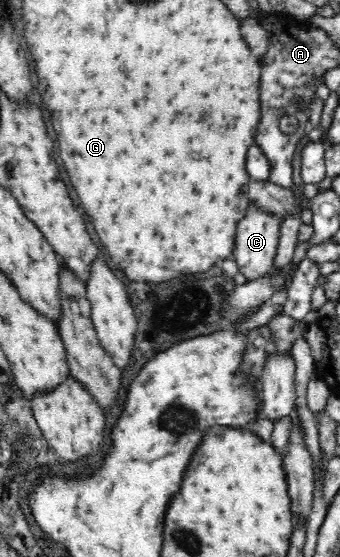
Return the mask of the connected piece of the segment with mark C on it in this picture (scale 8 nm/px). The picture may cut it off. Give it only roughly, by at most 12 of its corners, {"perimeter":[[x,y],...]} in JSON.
{"perimeter":[[256,204],[237,223],[233,258],[250,280],[274,265],[282,217]]}

